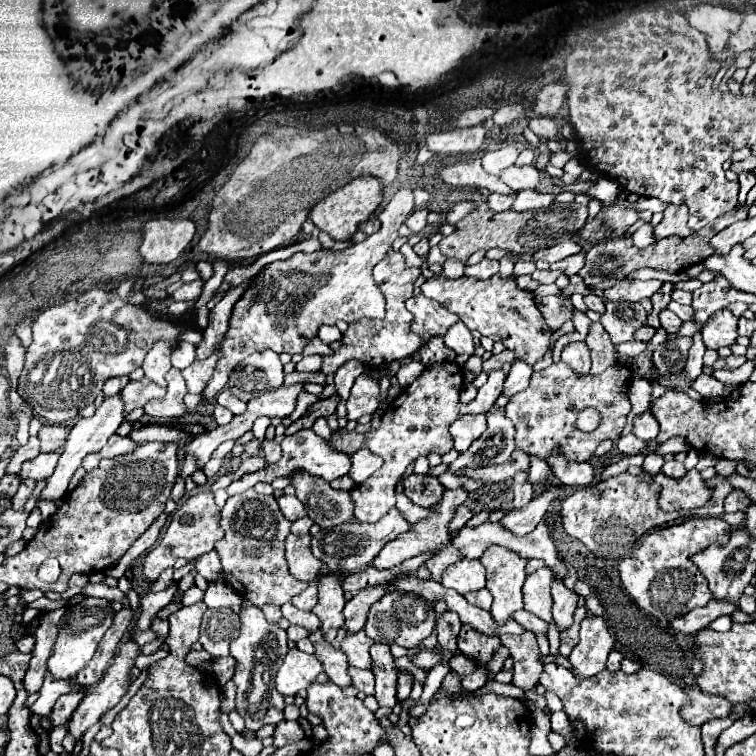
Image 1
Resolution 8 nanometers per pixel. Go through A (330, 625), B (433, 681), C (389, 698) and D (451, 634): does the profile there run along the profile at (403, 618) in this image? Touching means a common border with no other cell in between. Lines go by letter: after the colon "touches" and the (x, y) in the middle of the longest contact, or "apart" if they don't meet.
A: apart
B: apart
C: touches (383, 643)
D: touches (434, 623)

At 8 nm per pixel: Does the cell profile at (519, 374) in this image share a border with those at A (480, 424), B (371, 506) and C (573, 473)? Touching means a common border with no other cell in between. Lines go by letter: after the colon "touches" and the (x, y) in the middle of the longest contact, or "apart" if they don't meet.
A: apart
B: touches (503, 384)
C: apart

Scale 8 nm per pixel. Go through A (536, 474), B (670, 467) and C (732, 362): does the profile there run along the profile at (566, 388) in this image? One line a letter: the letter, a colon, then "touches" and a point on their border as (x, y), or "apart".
A: touches (540, 458)
B: apart
C: apart

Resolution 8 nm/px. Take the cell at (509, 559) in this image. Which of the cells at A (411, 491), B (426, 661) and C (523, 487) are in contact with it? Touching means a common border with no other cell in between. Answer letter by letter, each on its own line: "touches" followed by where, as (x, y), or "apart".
A: apart
B: apart
C: apart

